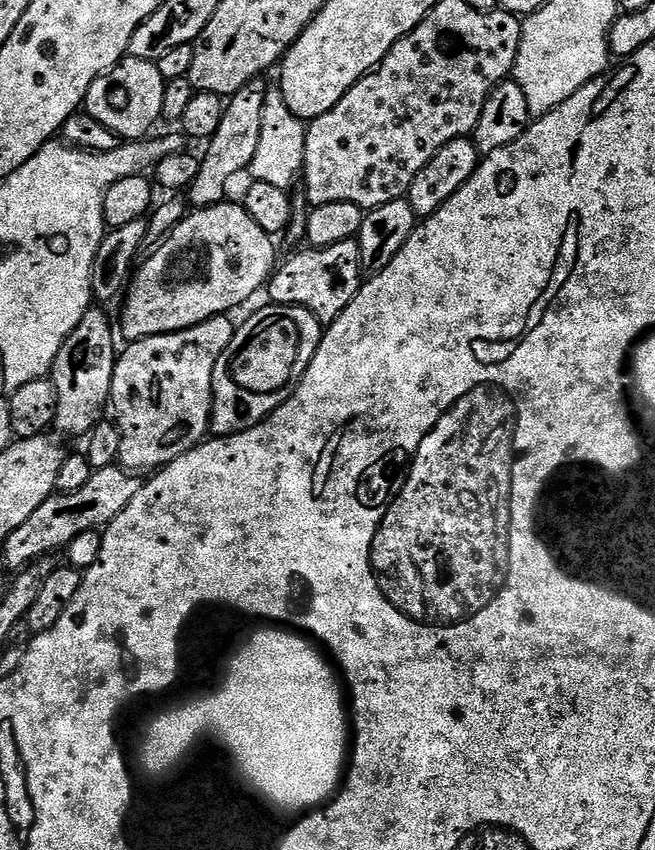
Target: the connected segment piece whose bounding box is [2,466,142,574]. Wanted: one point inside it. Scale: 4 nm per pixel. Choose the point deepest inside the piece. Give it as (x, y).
(67, 515)

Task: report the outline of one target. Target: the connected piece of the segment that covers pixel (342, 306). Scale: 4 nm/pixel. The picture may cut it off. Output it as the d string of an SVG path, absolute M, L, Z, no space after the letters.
M356 240L338 242L329 248L308 248L273 271L267 285L269 301L283 304L285 308L305 308L321 322L336 320L354 302L362 283L360 271L360 246Z

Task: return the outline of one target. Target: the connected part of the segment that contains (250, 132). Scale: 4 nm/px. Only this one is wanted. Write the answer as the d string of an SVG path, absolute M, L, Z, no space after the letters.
M263 79L252 80L242 90L235 92L225 103L222 122L218 134L207 141L200 161L198 176L186 189L186 200L193 209L209 208L215 204L225 203L228 183L239 172L253 167L258 154L258 138L262 138L262 108L266 102L266 85Z

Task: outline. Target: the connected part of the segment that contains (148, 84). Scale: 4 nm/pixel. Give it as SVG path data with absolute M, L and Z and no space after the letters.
M125 58L115 68L111 68L92 83L84 99L83 107L102 126L116 132L125 141L142 140L151 133L148 131L156 123L161 123L164 115L162 102L165 83L153 61Z

